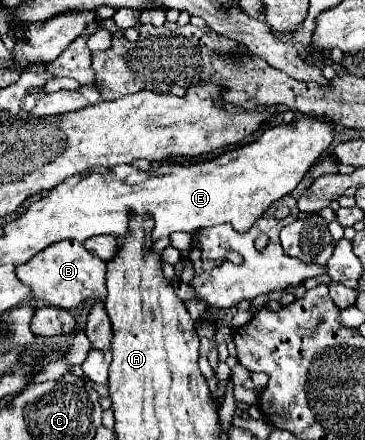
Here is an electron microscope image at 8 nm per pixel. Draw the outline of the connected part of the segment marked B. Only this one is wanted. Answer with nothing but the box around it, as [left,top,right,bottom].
[16,240,106,308]

